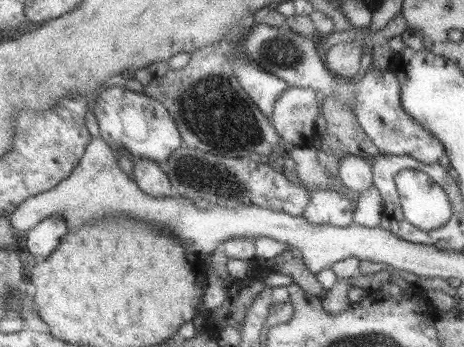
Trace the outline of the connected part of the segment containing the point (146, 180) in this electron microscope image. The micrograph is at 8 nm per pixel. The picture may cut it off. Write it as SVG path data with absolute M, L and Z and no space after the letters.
M134 158L133 171L131 178L143 190L145 194L154 198L164 198L171 195L169 187L170 181L162 166L158 162L153 162L145 158Z

